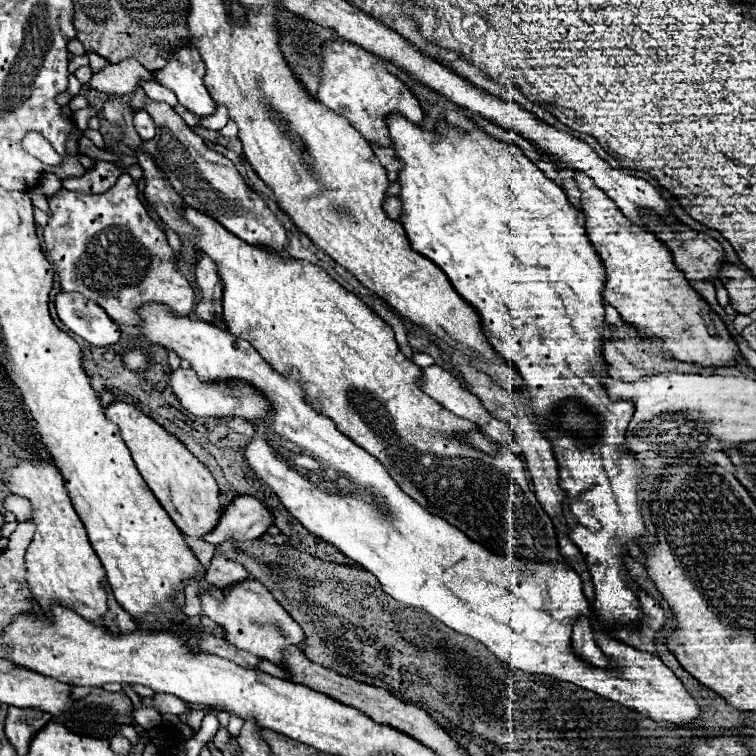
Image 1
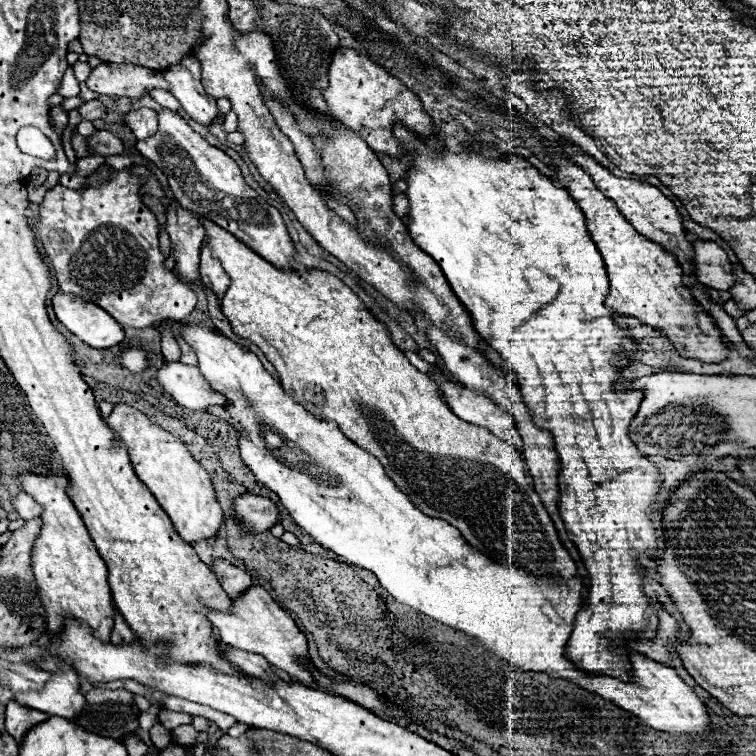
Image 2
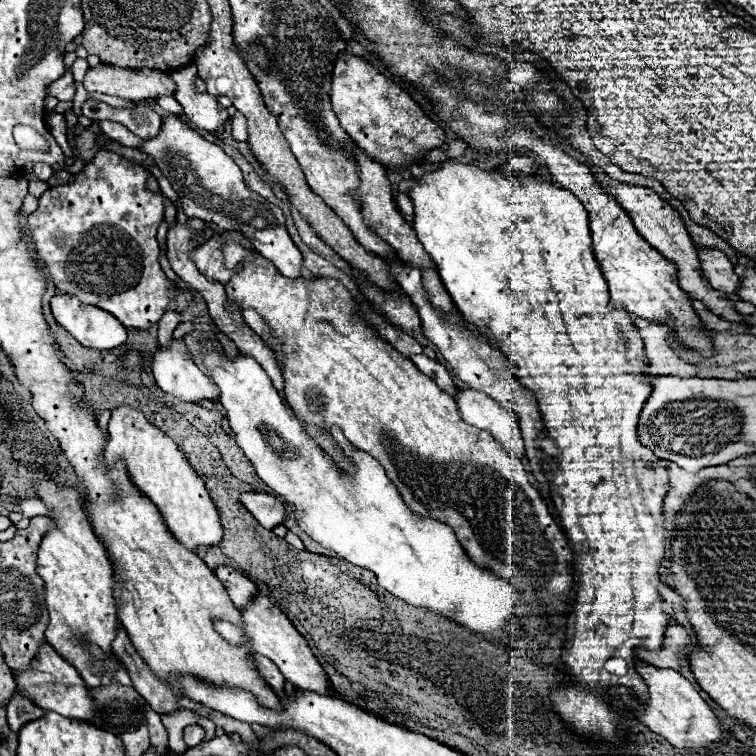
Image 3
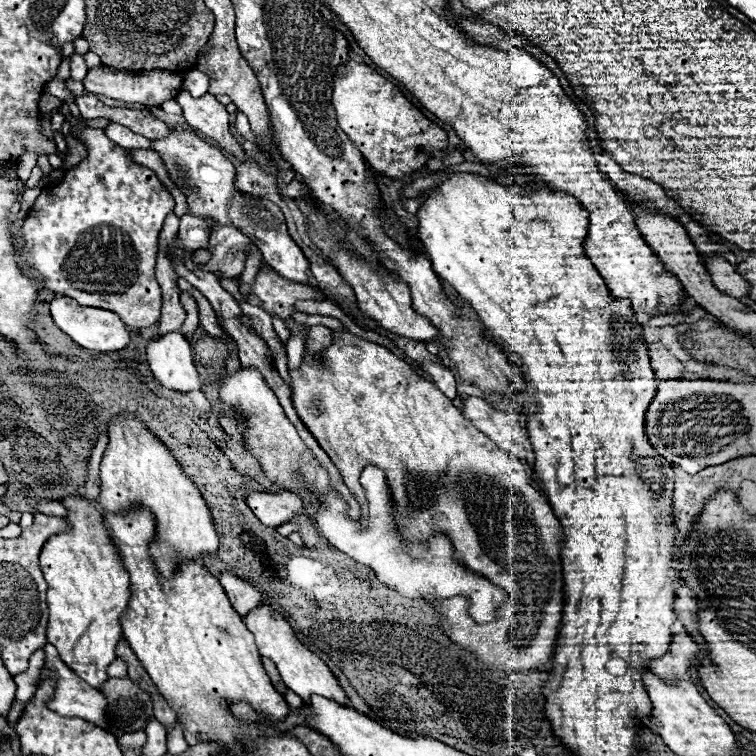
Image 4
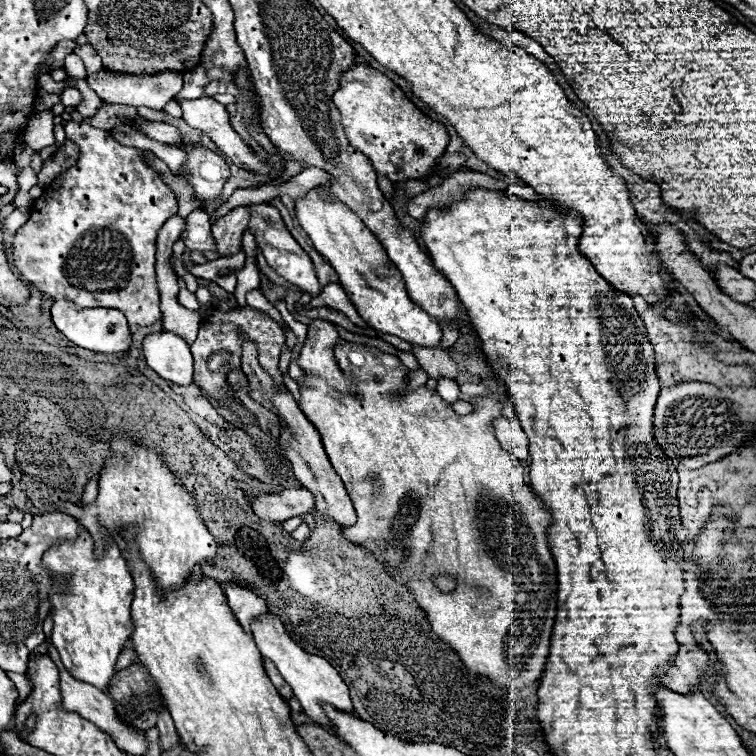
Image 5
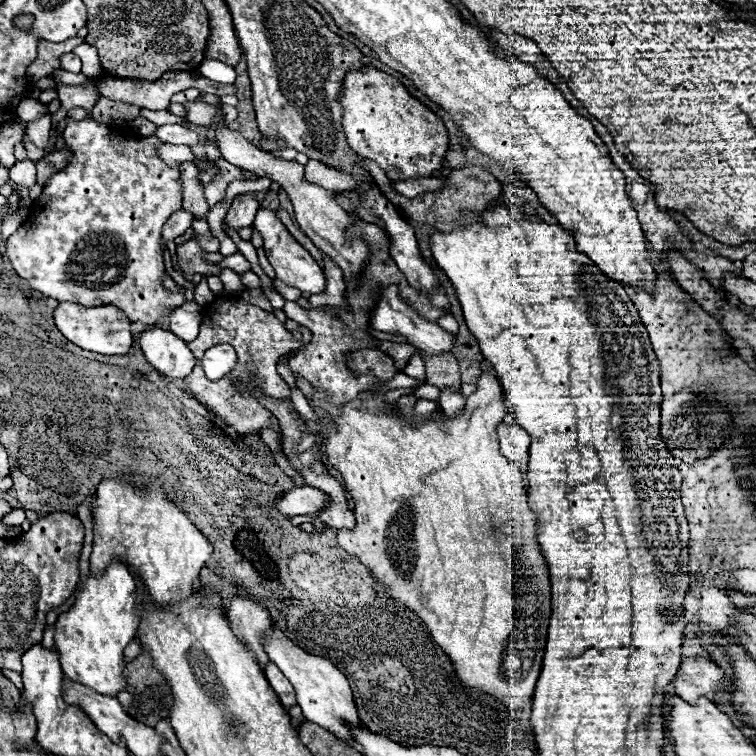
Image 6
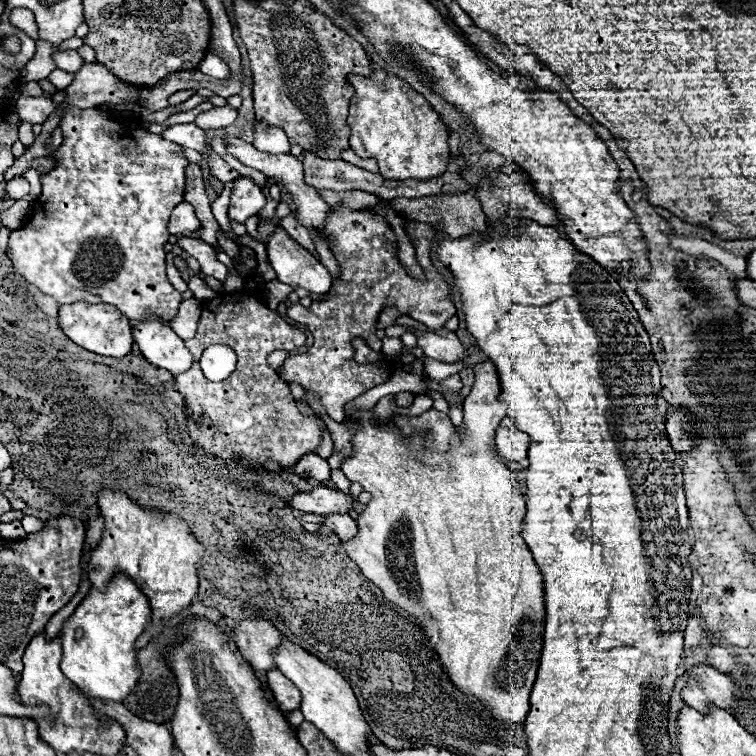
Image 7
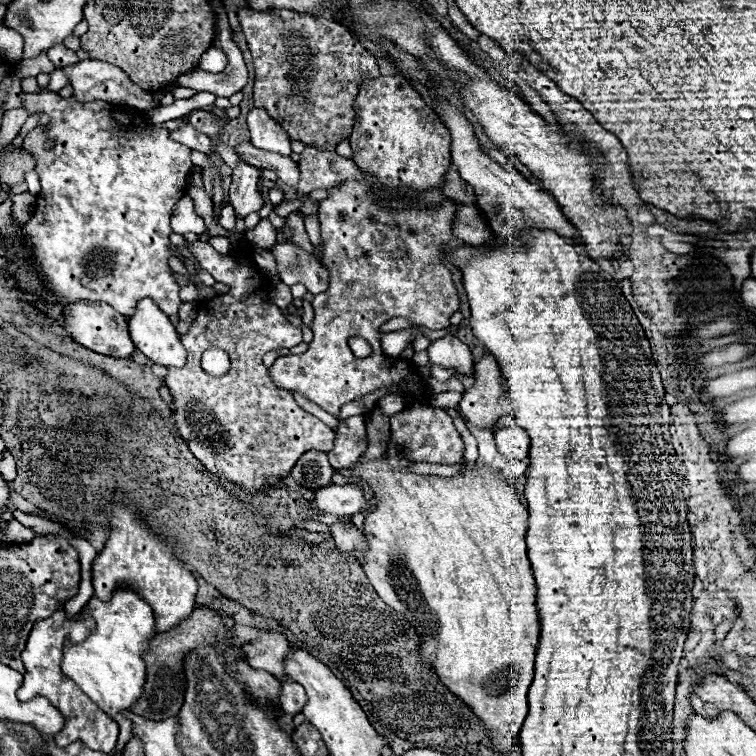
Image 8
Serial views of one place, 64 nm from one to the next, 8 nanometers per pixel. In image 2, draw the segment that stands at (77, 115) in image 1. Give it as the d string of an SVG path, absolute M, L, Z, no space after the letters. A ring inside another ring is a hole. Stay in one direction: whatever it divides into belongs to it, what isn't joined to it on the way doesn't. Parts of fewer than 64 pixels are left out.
M90 100L90 102L84 102L80 108L78 108L78 112L80 112L80 118L82 120L96 120L96 118L106 118L106 114L108 114L108 110L102 106L102 102L98 102L98 100Z

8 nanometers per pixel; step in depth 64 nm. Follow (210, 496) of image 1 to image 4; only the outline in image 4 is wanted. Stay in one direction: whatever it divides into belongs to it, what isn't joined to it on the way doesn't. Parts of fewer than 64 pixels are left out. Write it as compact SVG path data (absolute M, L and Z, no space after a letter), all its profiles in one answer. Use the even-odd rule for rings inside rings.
M124 412L110 420L110 442L100 464L100 480L102 488L96 502L102 510L118 512L126 506L140 504L154 512L158 532L150 554L166 578L182 558L198 558L200 554L214 554L218 550L218 532L206 500L196 484L192 484L192 478L184 474L172 452L168 452L168 446L140 418Z

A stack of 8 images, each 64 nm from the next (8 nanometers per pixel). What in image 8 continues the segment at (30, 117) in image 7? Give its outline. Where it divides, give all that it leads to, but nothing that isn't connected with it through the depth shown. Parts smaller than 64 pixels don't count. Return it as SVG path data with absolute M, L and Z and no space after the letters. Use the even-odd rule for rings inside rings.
M40 92L40 94L24 94L22 108L28 114L38 112L38 114L44 114L44 116L50 118L50 130L46 134L44 134L44 128L38 126L24 140L24 150L28 150L36 158L36 172L40 176L42 190L36 196L34 214L30 216L30 220L26 222L22 232L18 234L18 238L22 238L22 240L16 240L18 244L24 244L28 248L32 268L36 270L42 284L48 286L48 290L52 290L52 294L56 294L60 298L60 302L68 302L68 304L72 304L76 300L100 300L100 302L108 302L110 306L114 306L120 314L132 316L134 306L140 298L152 298L166 316L170 316L170 318L176 316L178 306L180 306L180 298L178 298L180 286L174 282L174 278L170 274L170 266L168 266L168 258L170 258L168 236L172 234L172 230L170 230L172 208L186 194L186 176L192 168L190 150L186 146L180 146L178 142L170 140L168 130L160 130L160 128L156 128L156 124L148 124L148 122L142 122L140 118L134 118L138 114L138 110L132 108L132 106L114 106L114 104L108 104L108 102L82 104L82 102L76 102L74 98L60 98L56 92ZM48 138L56 138L56 146L52 150L44 148L44 142Z

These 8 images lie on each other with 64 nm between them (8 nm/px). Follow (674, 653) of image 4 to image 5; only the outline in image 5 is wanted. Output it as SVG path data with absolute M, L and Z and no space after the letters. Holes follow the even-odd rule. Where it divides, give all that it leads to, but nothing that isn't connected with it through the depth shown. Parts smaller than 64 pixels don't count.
M679 645L679 651L674 660L670 662L666 674L662 676L662 686L680 692L680 694L690 694L690 686L698 688L702 680L712 676L710 660L708 654L698 645L694 649L689 649L684 645Z

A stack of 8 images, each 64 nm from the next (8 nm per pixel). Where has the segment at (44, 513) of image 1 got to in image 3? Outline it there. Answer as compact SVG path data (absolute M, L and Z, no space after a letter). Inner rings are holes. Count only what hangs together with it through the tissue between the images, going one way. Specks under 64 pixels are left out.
M36 482L36 496L52 512L54 528L44 534L36 556L36 572L46 584L46 606L50 612L50 624L46 630L46 642L66 658L84 678L90 688L100 686L100 676L94 676L90 668L94 662L82 648L82 638L110 652L110 642L116 636L118 608L114 602L114 570L106 556L104 546L92 532L88 516L82 508L80 492L70 486L56 486L56 482Z

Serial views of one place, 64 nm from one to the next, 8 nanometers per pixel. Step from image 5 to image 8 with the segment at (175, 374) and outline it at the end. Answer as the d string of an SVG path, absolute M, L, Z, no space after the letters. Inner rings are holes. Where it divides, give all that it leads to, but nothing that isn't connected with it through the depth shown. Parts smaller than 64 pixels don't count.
M140 300L136 314L128 320L130 336L136 348L160 366L184 366L186 350L174 330L170 318L152 302Z

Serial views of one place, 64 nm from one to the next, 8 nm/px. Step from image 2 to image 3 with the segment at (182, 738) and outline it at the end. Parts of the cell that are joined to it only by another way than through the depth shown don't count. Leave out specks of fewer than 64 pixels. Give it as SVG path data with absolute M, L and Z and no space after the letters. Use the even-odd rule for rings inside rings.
M192 724L192 726L186 726L186 728L184 728L184 742L186 742L188 746L200 744L202 738L204 738L204 730L202 730L200 726Z

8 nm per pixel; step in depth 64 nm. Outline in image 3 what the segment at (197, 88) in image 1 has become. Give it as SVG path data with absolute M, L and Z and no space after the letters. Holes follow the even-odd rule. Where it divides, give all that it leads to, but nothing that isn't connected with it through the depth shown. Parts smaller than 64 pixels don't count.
M190 62L188 66L180 66L180 70L170 72L170 78L176 84L174 98L182 104L184 116L192 124L212 134L218 134L220 130L224 130L224 124L228 120L226 108L222 108L214 96L196 90L198 70L194 62Z

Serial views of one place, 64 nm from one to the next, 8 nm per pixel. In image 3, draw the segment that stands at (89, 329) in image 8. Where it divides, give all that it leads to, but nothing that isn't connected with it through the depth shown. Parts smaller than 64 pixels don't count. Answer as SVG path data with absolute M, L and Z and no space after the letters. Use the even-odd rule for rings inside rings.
M54 296L52 314L56 322L86 348L112 350L126 342L126 328L112 314L98 306L82 304L76 296Z

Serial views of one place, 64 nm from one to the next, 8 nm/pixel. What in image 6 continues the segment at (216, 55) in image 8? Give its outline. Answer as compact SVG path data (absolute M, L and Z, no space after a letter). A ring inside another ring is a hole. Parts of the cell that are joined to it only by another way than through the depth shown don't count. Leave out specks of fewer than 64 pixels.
M204 60L200 64L200 74L206 76L206 78L210 78L210 80L222 82L222 84L232 84L234 78L236 78L234 68L230 68L228 64L216 62L216 60Z

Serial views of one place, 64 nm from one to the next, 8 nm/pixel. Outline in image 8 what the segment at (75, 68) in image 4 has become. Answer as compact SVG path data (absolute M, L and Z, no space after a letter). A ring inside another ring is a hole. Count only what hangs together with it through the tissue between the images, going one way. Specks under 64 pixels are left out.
M60 44L60 46L52 46L52 48L48 48L46 54L48 54L48 58L56 64L56 68L66 68L66 66L78 64L78 56L76 56L76 52L64 48L62 44Z

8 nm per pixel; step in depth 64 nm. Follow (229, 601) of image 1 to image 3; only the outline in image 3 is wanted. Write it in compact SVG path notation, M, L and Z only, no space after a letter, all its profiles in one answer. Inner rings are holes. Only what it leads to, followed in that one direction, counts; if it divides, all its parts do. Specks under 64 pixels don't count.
M258 592L256 598L244 610L240 610L240 616L242 616L240 626L234 626L224 620L216 620L216 626L214 626L216 632L224 640L228 640L236 646L250 642L252 652L270 658L280 668L284 678L294 684L294 688L310 690L310 692L318 692L318 694L328 694L332 690L330 680L324 674L324 668L318 664L318 660L310 652L310 646L306 644L304 636L294 628L294 624L288 620L288 616L270 602L268 596Z

